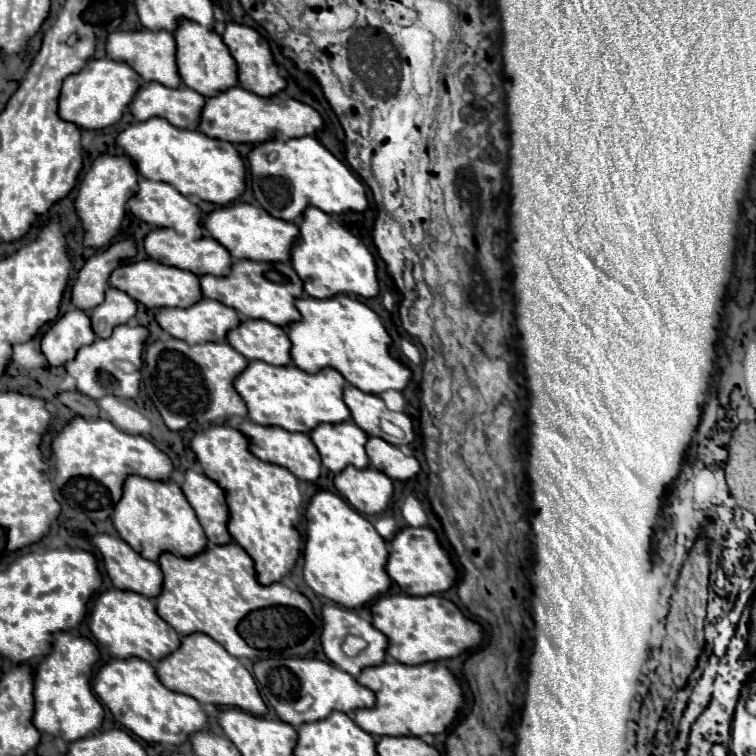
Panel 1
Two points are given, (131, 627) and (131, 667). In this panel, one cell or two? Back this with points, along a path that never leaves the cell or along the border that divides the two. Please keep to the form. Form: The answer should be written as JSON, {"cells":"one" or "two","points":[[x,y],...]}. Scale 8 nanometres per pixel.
{"cells":"two","points":[[112,657],[126,659],[136,656],[136,658],[142,658],[142,660],[146,660],[146,662],[154,666]]}

